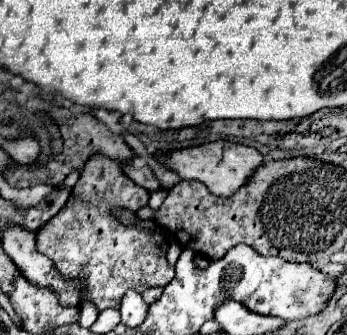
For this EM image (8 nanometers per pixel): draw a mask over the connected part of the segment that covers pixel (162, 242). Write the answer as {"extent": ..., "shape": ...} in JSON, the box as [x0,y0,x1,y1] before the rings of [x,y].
{"extent":[36,154,174,310],"shape":[[[96,154],[84,164],[64,208],[36,232],[36,246],[40,252],[54,262],[54,268],[62,276],[84,278],[88,284],[88,296],[98,310],[118,308],[120,296],[124,296],[128,288],[136,288],[138,292],[152,286],[164,288],[174,276],[174,268],[166,262],[168,242],[162,234],[122,226],[110,214],[112,208],[128,208],[136,212],[148,204],[148,196],[148,190],[136,186],[120,170],[116,160]]]}

